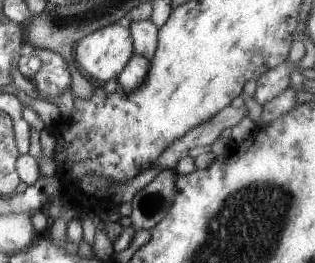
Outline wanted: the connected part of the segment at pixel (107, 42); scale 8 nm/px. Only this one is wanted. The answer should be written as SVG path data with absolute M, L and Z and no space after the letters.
M117 22L78 41L75 62L83 75L107 82L112 77L118 77L133 54L131 30Z

